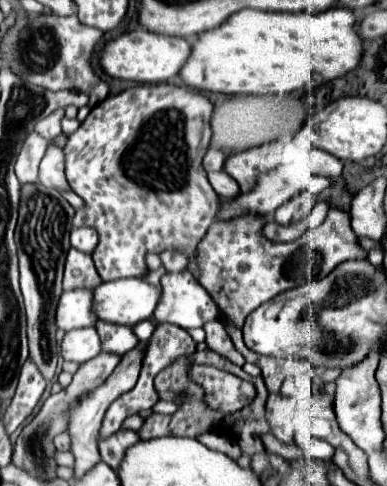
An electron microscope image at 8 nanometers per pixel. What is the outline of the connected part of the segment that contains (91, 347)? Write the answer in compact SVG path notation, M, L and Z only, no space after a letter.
M80 328L80 330L66 332L60 342L60 354L64 360L78 362L78 364L98 356L100 338L96 334L96 328Z

